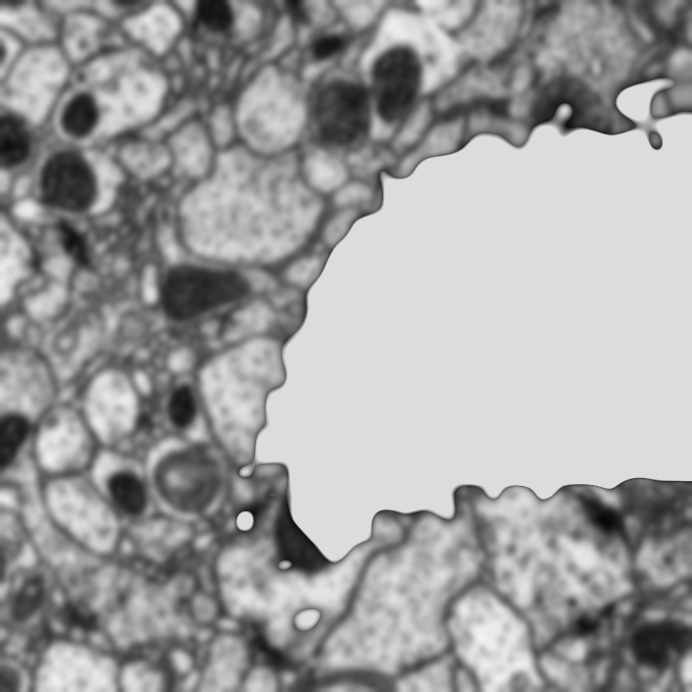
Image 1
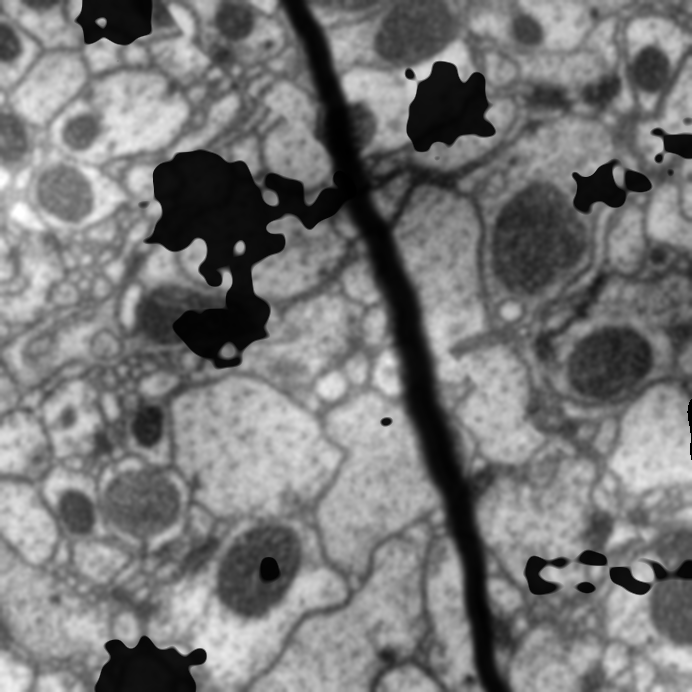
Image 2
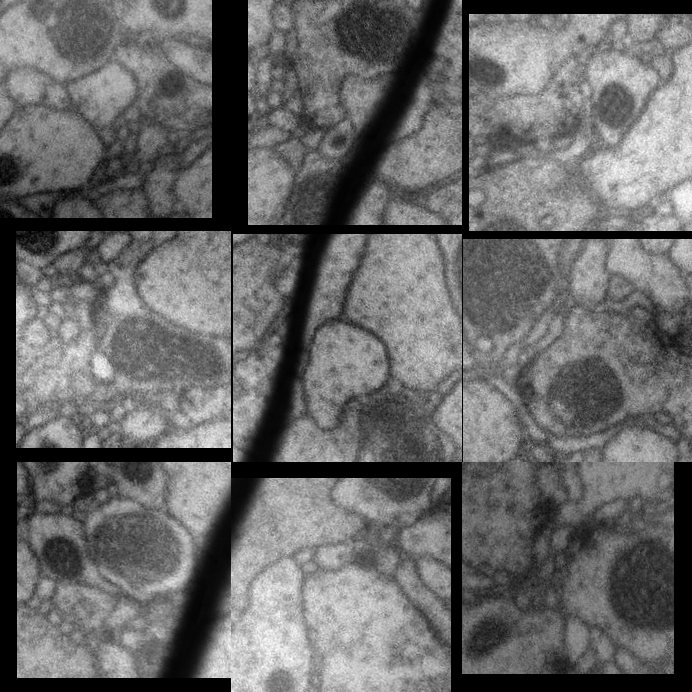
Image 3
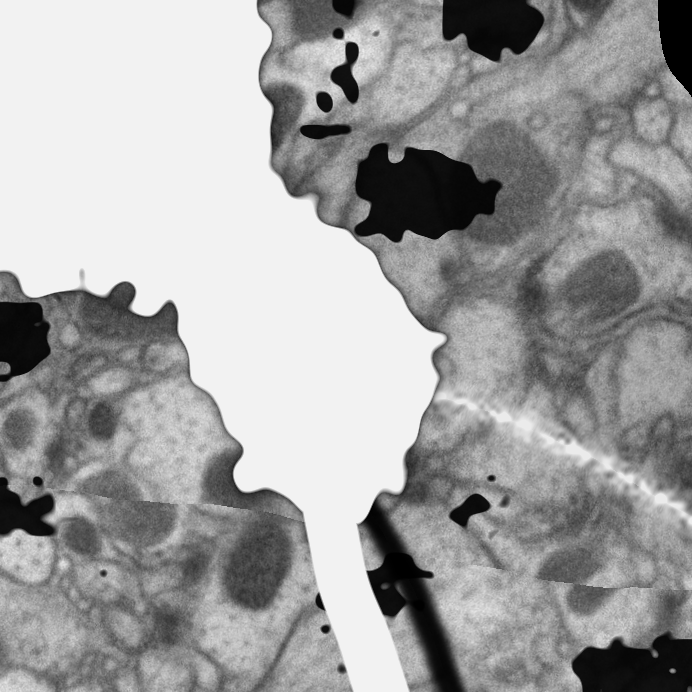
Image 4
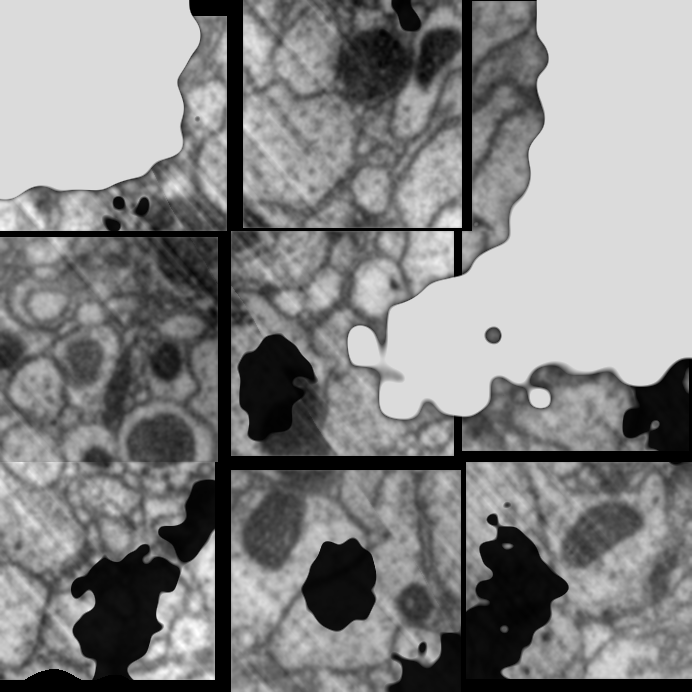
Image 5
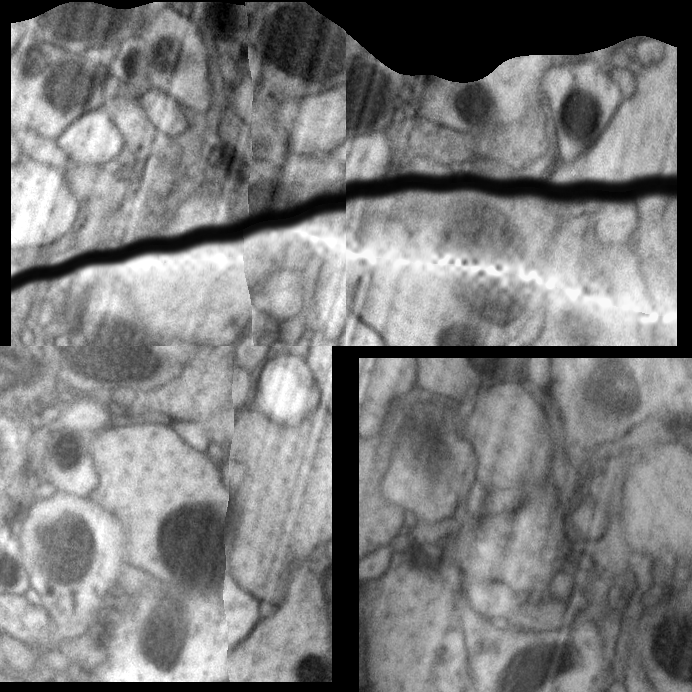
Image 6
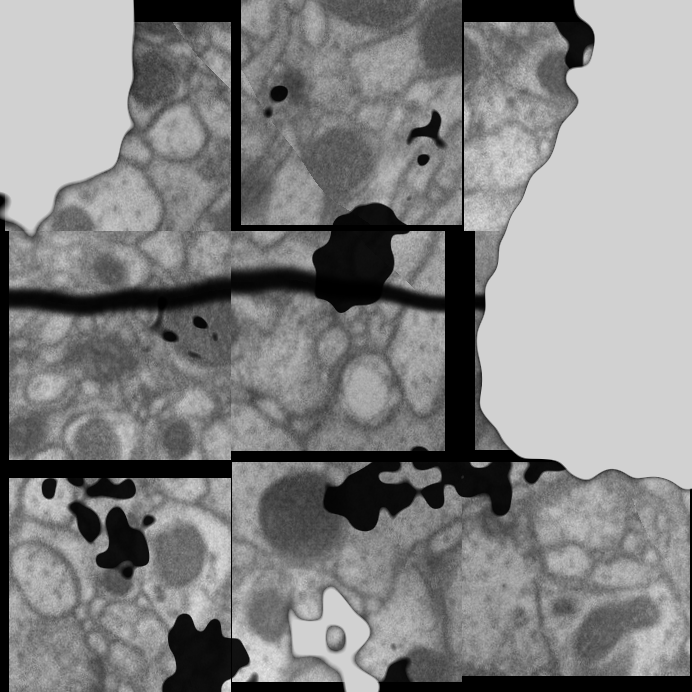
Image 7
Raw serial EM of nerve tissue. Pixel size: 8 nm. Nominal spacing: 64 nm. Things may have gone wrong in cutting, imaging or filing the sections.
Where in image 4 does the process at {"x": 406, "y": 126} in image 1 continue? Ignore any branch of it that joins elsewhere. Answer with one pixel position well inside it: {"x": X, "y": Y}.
{"x": 304, "y": 160}

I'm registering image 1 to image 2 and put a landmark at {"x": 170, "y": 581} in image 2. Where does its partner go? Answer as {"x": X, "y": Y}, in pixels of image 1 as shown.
{"x": 234, "y": 550}

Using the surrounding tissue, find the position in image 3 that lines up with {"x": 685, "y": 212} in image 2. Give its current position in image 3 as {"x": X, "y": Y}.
{"x": 645, "y": 244}

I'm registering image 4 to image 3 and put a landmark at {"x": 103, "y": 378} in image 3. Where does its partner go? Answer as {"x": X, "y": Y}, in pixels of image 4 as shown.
{"x": 69, "y": 344}

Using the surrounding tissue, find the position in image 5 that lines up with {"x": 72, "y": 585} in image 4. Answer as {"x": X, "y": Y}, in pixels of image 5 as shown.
{"x": 77, "y": 494}

